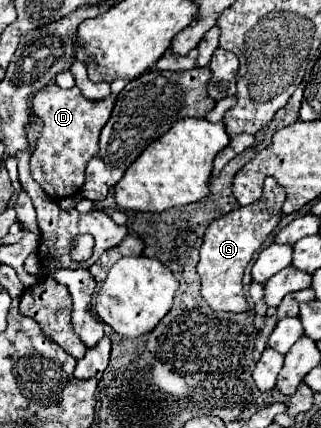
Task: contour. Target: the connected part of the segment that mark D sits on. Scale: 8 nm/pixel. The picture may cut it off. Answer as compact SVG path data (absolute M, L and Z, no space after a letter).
M51 83L47 89L35 93L31 105L43 119L43 133L31 155L31 175L49 197L71 197L83 185L87 161L99 153L99 133L111 115L113 97L107 101L85 101L77 87L61 89Z

